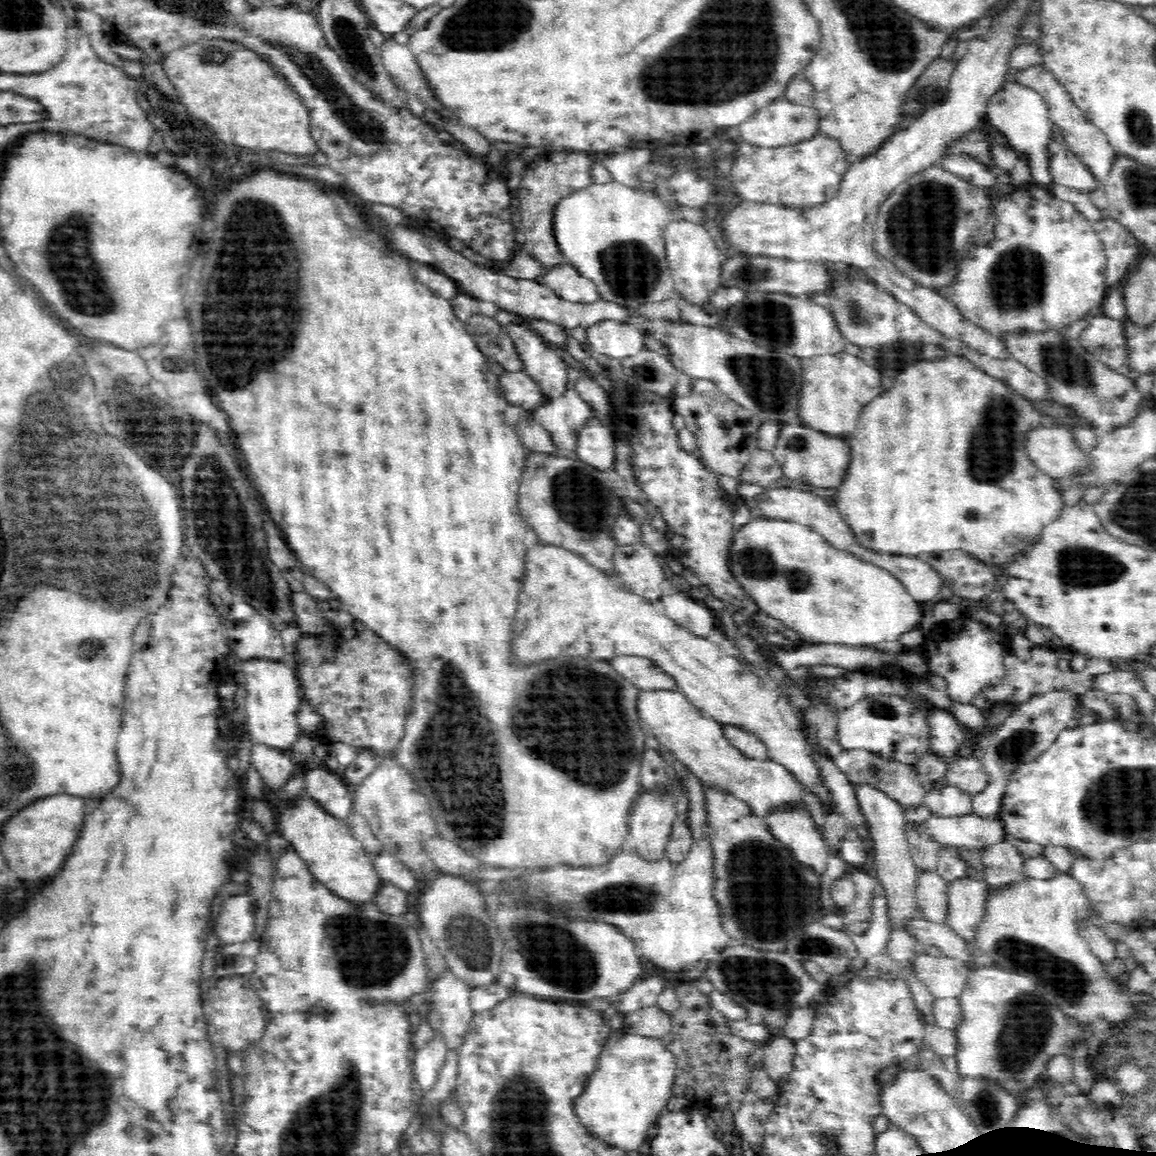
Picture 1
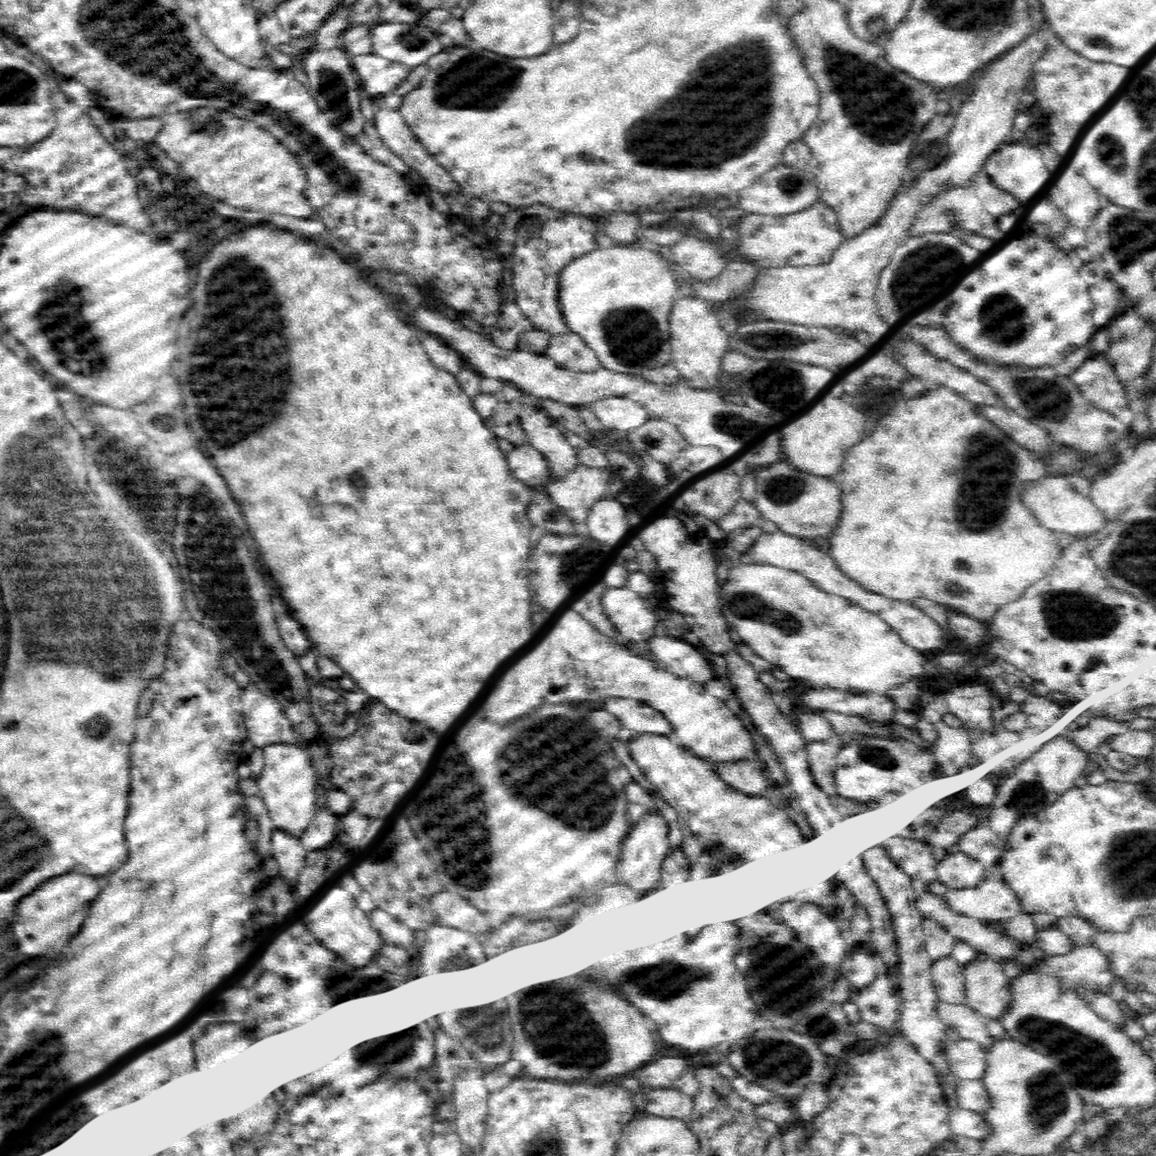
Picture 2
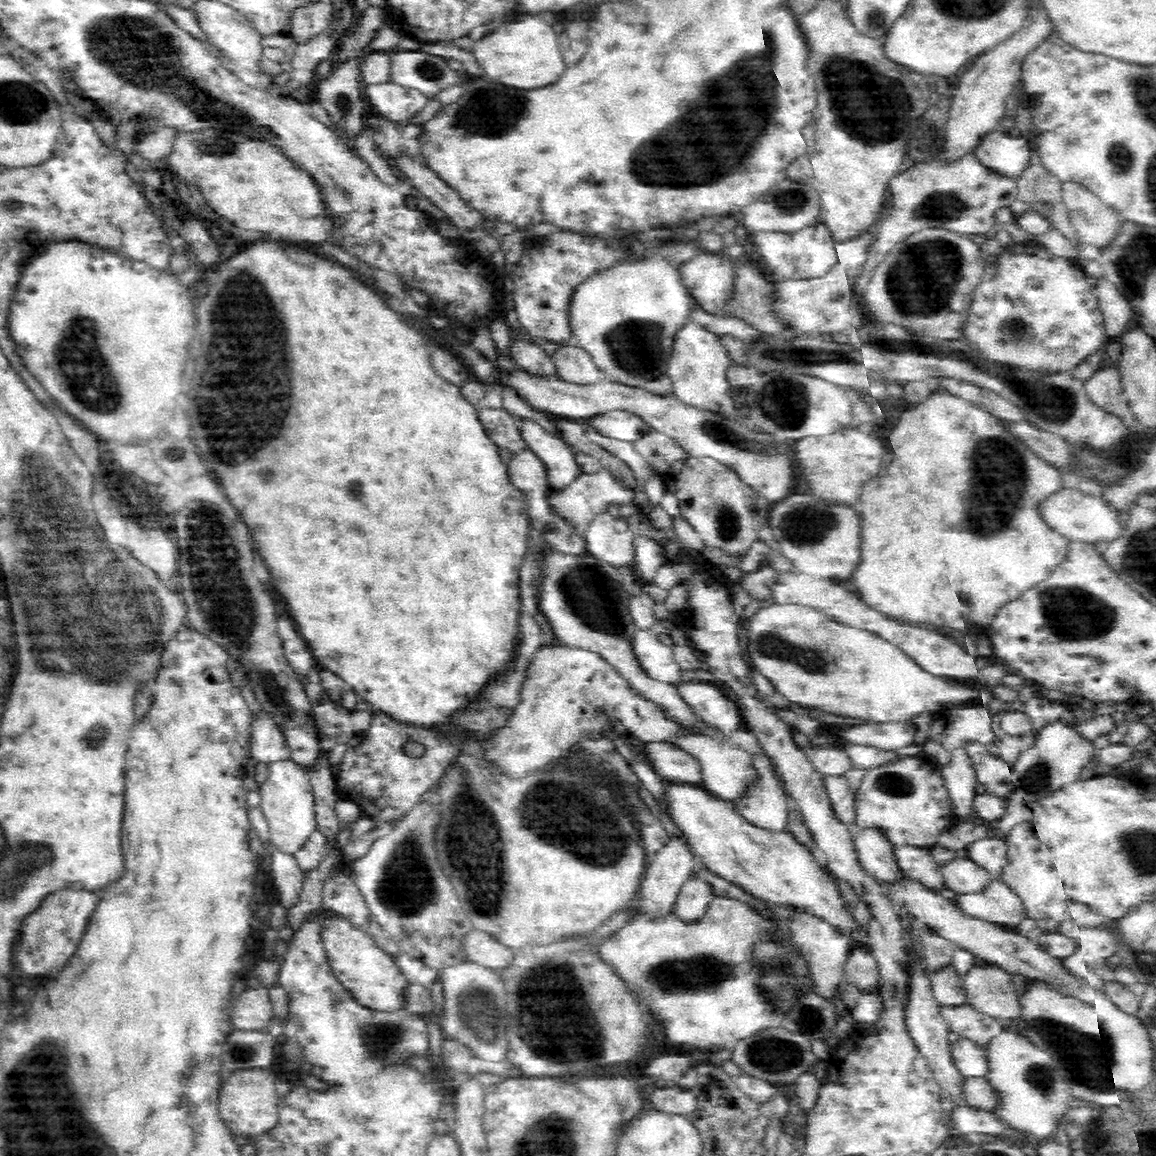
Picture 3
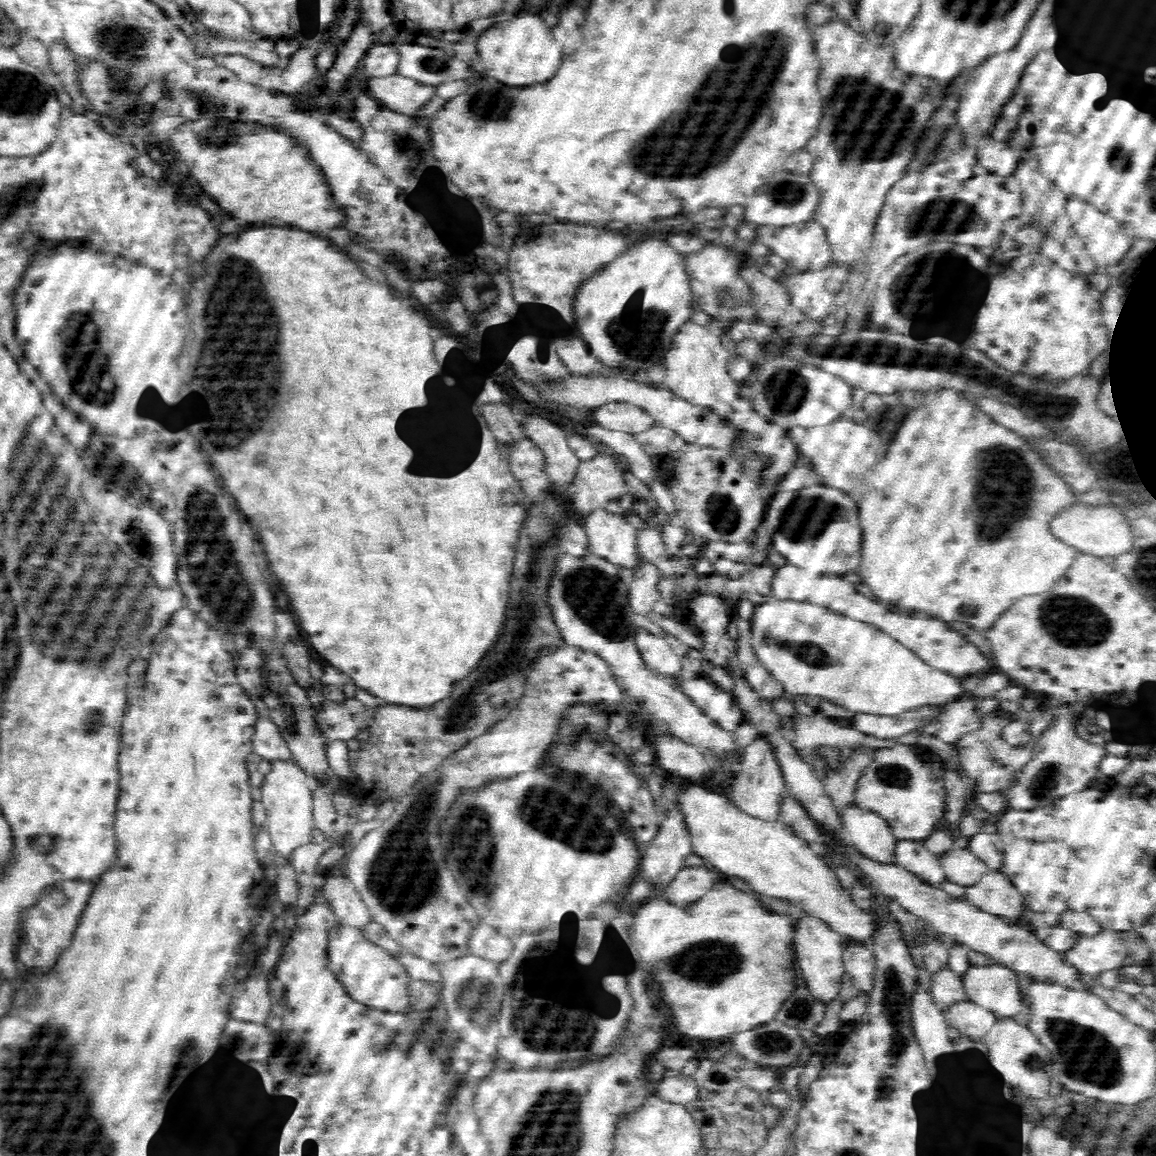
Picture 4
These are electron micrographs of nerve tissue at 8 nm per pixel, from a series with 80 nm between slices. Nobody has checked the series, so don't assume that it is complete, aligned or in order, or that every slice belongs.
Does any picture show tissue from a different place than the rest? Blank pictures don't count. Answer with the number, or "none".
none

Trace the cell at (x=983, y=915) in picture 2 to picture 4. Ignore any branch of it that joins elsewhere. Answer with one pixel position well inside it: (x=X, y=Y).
(x=995, y=895)

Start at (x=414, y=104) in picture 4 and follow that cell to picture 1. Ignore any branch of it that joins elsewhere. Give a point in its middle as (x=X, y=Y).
(x=391, y=16)

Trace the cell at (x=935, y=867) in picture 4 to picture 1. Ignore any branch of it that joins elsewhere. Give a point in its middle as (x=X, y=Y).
(x=900, y=781)

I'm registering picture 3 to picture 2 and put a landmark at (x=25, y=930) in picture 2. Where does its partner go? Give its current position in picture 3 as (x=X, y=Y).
(x=27, y=947)

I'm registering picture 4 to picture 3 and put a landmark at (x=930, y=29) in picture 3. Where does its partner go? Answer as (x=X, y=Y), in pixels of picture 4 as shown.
(x=933, y=38)

